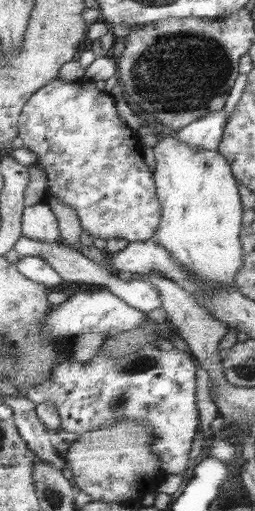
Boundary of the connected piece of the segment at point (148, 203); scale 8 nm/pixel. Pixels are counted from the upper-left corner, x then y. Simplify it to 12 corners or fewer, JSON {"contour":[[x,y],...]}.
{"contour":[[59,78],[19,117],[48,196],[95,238],[162,224],[115,97]]}

